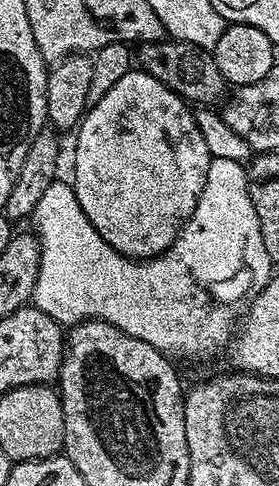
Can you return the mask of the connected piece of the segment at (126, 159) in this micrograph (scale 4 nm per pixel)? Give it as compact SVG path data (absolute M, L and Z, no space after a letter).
M131 69L126 75L119 77L119 81L115 81L115 85L111 85L111 89L107 89L107 93L103 93L103 97L98 103L92 104L86 110L76 128L77 148L73 151L73 176L71 176L73 192L79 205L83 205L83 213L87 213L87 221L91 221L91 225L95 225L95 229L99 229L99 237L103 237L103 241L107 241L107 245L111 245L111 249L115 249L120 255L127 256L128 259L144 261L163 254L177 239L178 231L185 226L185 222L191 217L191 213L203 193L211 156L208 153L206 142L203 141L202 134L199 133L199 126L193 120L193 114L190 104L167 85L160 83L159 80L145 71Z

